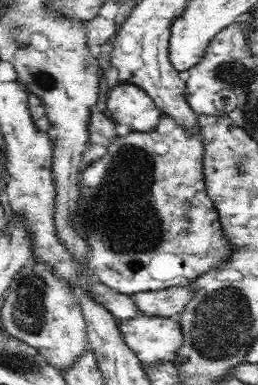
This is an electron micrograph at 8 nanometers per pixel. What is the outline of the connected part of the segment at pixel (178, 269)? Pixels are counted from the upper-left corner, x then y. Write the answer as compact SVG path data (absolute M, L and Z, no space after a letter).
M162 114L151 132L131 131L113 139L108 151L82 172L80 201L72 223L90 246L87 265L102 284L130 296L170 286L184 287L230 257L233 246L224 234L215 204L207 195L202 157L204 142L199 124L188 130L172 116Z

